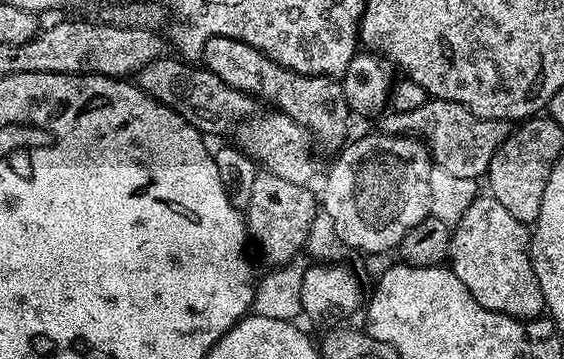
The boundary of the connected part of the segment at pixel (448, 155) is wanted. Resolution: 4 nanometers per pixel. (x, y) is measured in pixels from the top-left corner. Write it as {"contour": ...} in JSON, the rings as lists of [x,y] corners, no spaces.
{"contour":[[[428,98],[419,109],[387,111],[377,117],[379,133],[387,136],[413,136],[426,145],[433,167],[447,171],[455,178],[477,181],[485,177],[486,168],[492,162],[492,154],[504,142],[512,130],[509,120],[489,120],[472,114],[460,102]]]}

